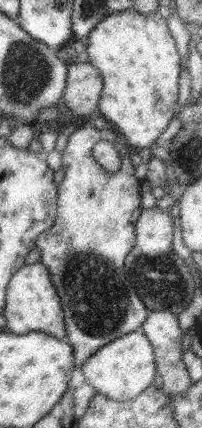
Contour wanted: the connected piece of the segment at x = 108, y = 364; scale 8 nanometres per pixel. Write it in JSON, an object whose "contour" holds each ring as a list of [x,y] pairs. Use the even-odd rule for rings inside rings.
{"contour":[[[142,331],[127,333],[97,349],[82,365],[85,381],[92,385],[98,394],[114,401],[126,401],[138,397],[145,389],[153,385],[157,367],[152,344]]]}

